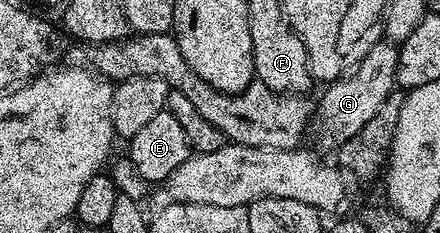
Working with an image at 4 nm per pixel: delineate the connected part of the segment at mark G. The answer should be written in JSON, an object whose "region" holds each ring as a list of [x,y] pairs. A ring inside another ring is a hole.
{"region":[[[377,41],[368,48],[366,57],[362,57],[362,61],[348,74],[341,79],[331,80],[325,86],[328,88],[325,89],[320,104],[315,104],[314,118],[310,123],[310,139],[312,135],[318,146],[336,149],[341,143],[354,137],[354,133],[358,133],[358,129],[362,129],[362,125],[366,125],[366,121],[370,121],[370,117],[378,113],[382,101],[393,94],[399,56],[400,52],[393,44]]]}

